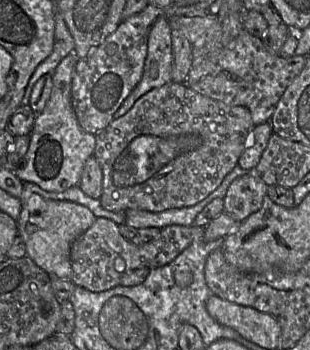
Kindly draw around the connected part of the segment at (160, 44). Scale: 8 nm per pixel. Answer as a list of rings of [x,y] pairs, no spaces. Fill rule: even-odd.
[[[159,16],[154,20],[148,35],[147,54],[142,76],[115,111],[114,118],[123,116],[138,98],[151,89],[171,82],[173,60],[171,29],[165,17]]]

